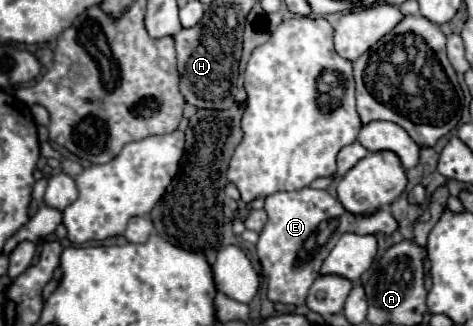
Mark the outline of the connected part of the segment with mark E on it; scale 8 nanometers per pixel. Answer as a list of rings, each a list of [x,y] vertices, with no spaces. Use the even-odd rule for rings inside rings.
[[[311,186],[267,196],[265,212],[269,220],[259,234],[257,254],[263,274],[269,276],[269,300],[297,306],[305,304],[307,292],[319,276],[319,266],[343,234],[351,232],[391,236],[397,230],[397,220],[391,214],[391,206],[383,206],[371,216],[353,216],[327,190],[315,190]]]

